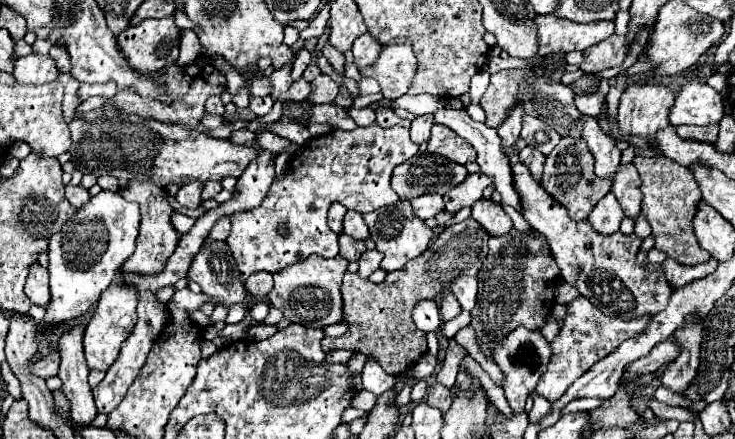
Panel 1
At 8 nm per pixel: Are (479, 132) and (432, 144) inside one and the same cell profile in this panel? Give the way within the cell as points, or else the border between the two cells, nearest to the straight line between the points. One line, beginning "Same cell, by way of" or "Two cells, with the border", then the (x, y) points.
Two cells, with the border (435, 124), (441, 124), (452, 129), (459, 137), (471, 143), (477, 152), (476, 161)

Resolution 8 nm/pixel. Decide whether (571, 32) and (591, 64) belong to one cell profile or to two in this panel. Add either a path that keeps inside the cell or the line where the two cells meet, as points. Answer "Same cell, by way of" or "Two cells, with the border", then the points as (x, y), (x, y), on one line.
Two cells, with the border (583, 51), (615, 34)

